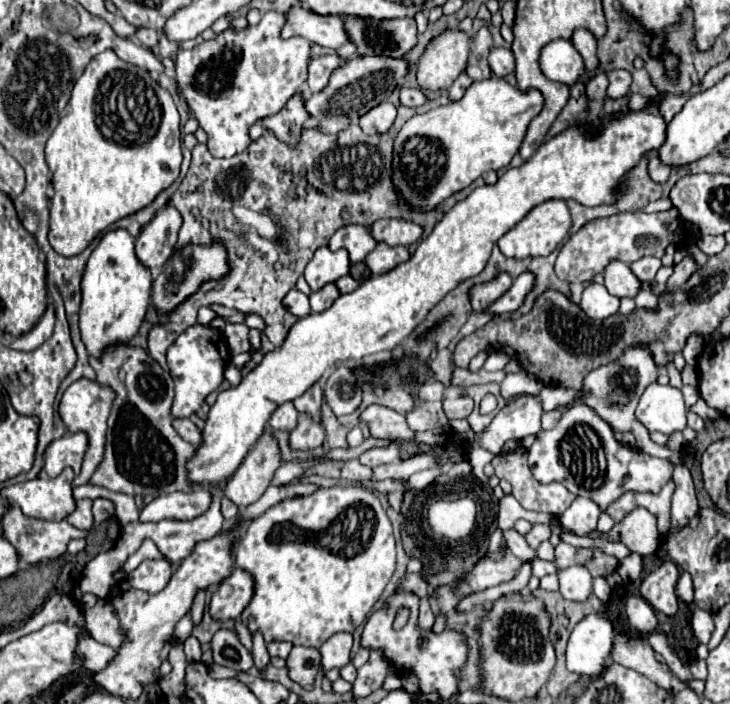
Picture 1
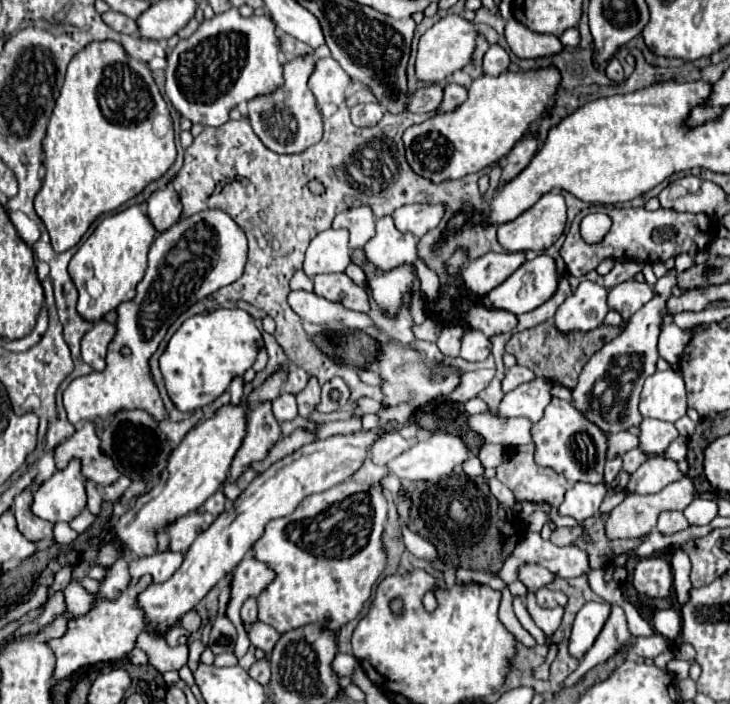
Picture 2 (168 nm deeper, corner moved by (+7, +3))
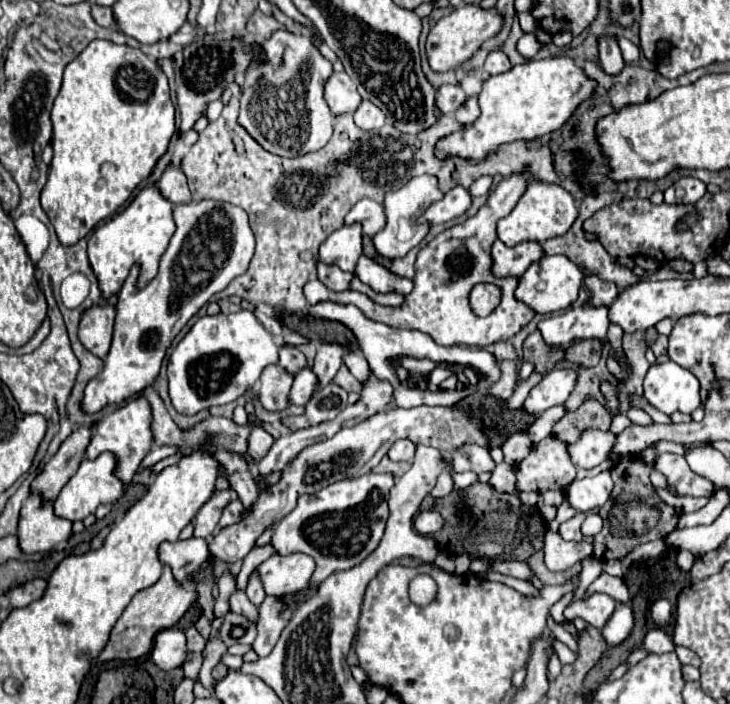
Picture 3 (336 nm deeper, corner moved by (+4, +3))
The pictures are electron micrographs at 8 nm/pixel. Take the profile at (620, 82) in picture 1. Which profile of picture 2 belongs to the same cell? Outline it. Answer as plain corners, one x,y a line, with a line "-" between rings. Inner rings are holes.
617,57
609,59
605,73
607,73
607,77
609,77
611,81
615,81
615,83
621,83
621,81
623,81
623,67
621,67
621,63
617,61

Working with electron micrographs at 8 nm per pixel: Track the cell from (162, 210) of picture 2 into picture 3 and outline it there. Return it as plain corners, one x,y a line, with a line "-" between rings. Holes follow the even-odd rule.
170,167
162,173
160,181
158,181
158,189
160,193
164,193
164,197
168,197
168,201
172,201
174,205
184,205
188,201
192,201
190,197
190,189
186,183
186,177
182,173
180,167

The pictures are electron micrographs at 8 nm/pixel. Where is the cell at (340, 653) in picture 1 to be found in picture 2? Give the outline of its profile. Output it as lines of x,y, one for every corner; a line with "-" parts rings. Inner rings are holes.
337,653
335,661
333,661
333,669
341,675
341,677
351,677
357,669
357,659
353,655
343,655
343,653

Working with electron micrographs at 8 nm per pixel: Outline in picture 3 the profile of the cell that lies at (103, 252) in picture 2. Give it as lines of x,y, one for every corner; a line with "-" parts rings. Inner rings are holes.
156,185
142,189
128,209
124,209
120,215
106,221
104,225
100,225
88,239
88,259
98,279
102,297
110,299
120,291
132,265
140,265
140,277
136,285
138,289
144,287
156,275
160,255
168,247
172,233
174,233
172,203
160,195

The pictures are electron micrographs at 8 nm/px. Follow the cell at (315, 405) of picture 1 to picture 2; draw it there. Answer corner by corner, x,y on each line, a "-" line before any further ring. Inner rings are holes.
291,367
287,373
287,379
283,383
283,391
285,393
299,393
301,389
305,389
309,381
309,375
305,373
303,367

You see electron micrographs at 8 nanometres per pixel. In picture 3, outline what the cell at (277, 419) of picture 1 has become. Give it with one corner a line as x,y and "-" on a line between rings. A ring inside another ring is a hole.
310,367
302,369
294,377
294,383
292,383
292,389
290,389
290,395
288,395
288,405
306,405
314,387
316,387
316,383
318,383
318,379
310,371

